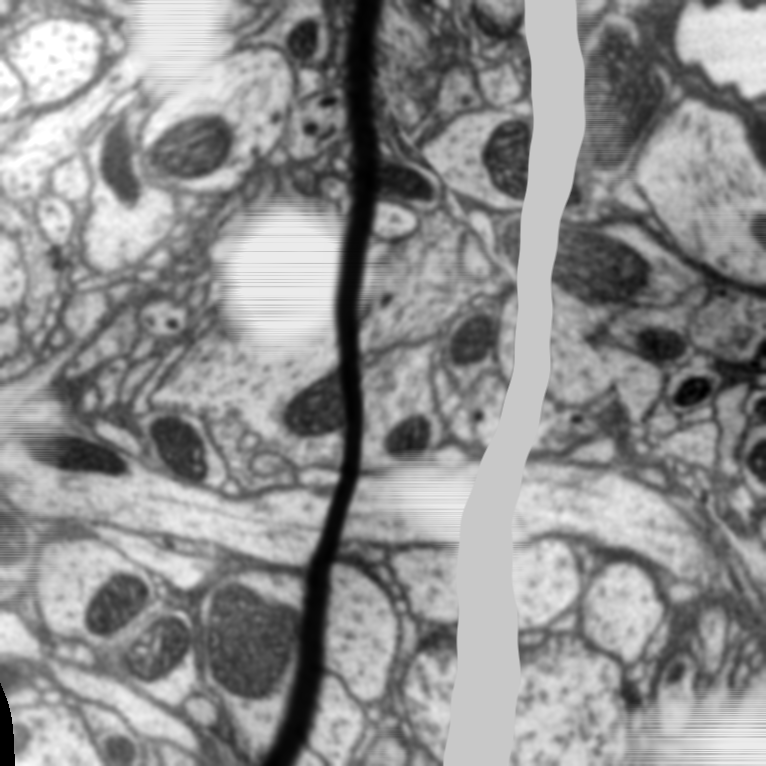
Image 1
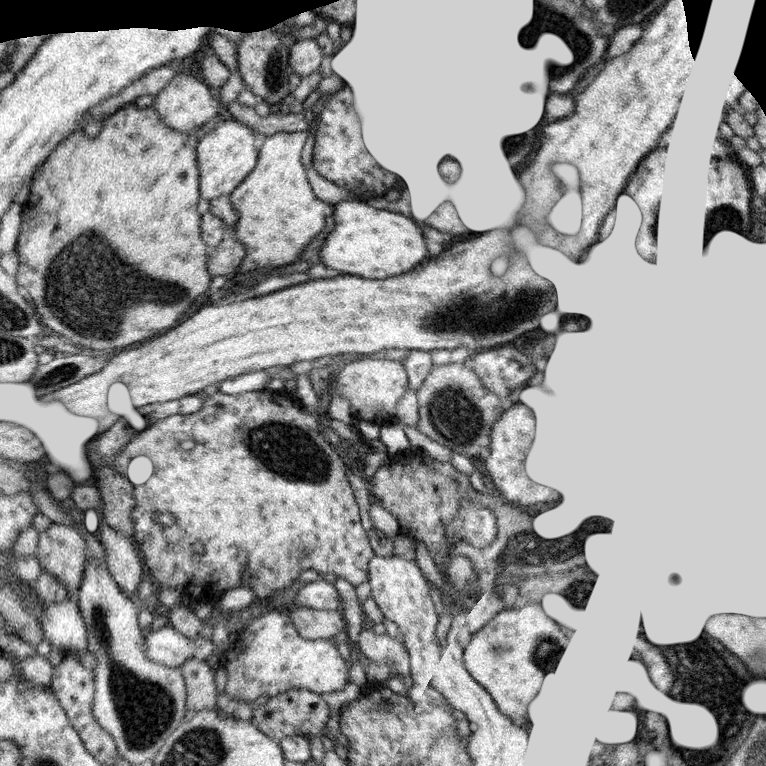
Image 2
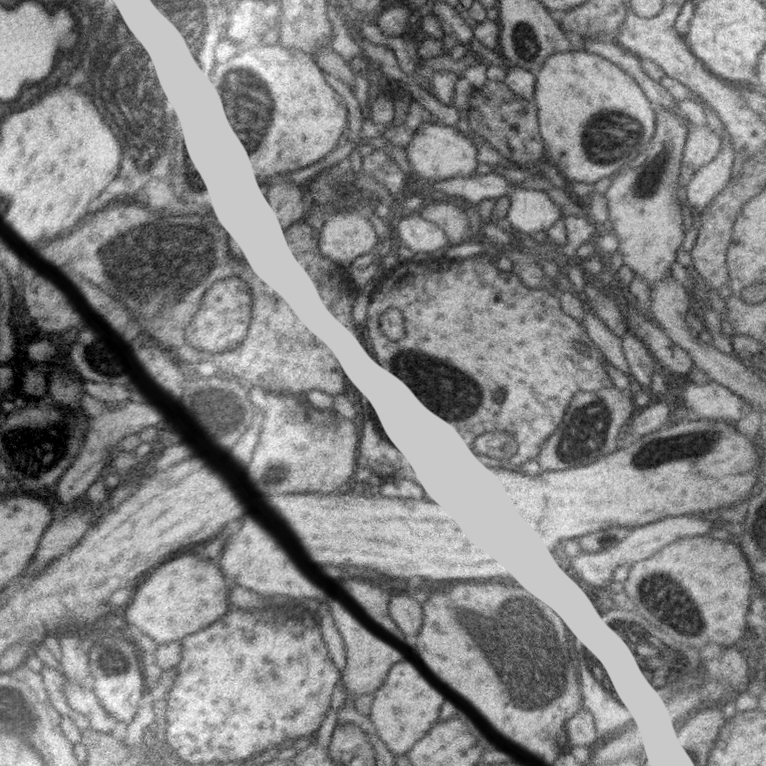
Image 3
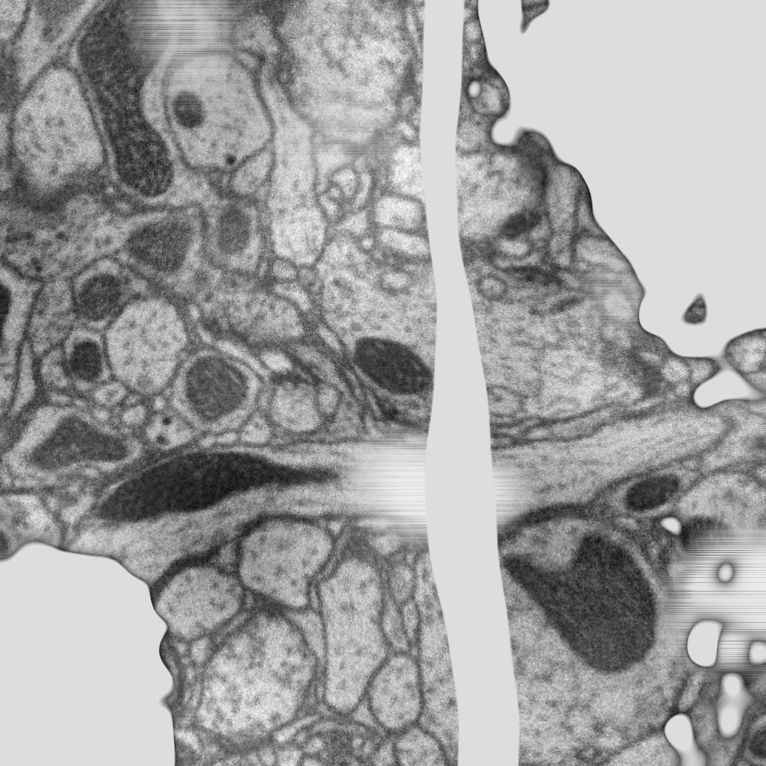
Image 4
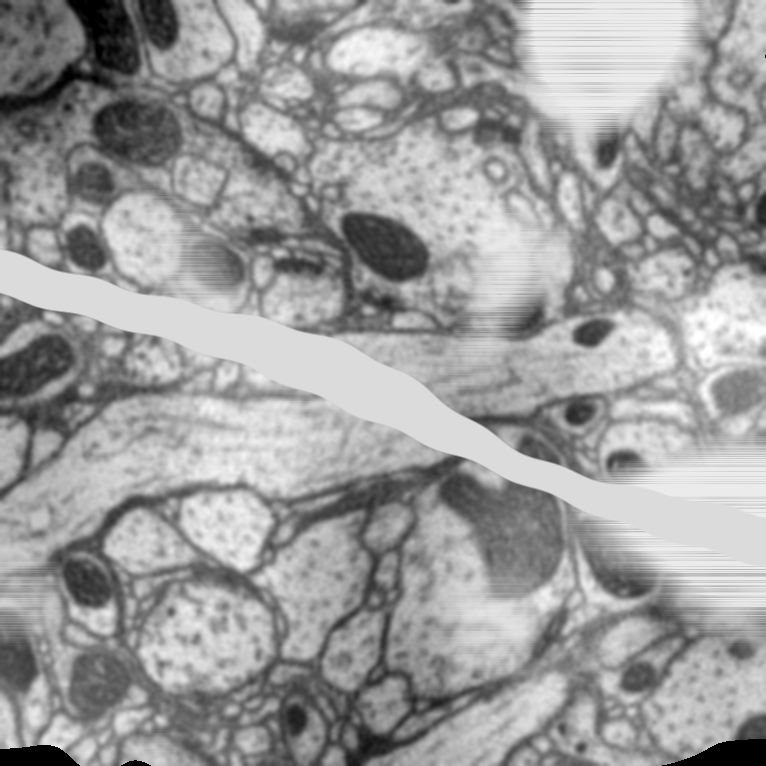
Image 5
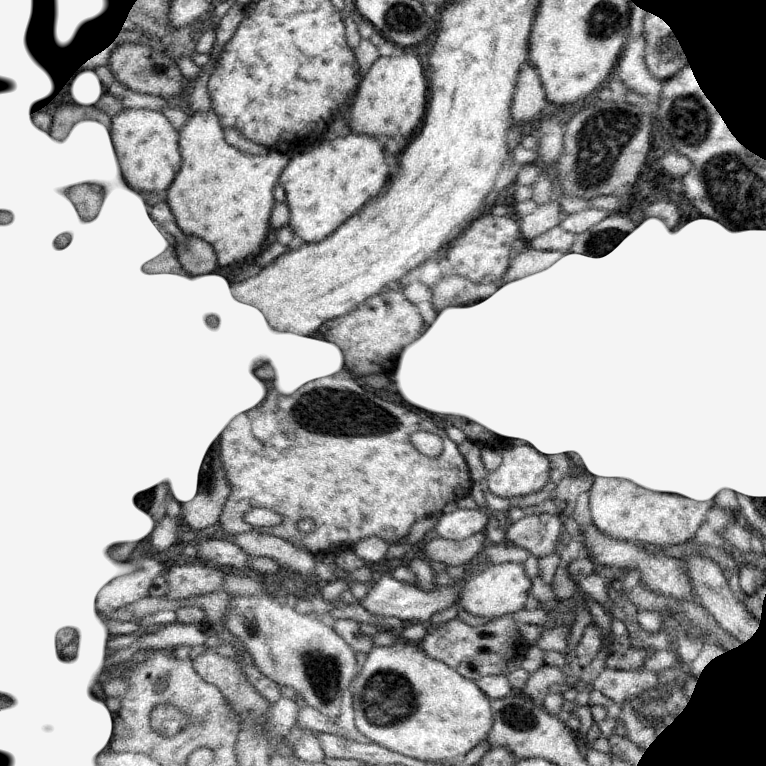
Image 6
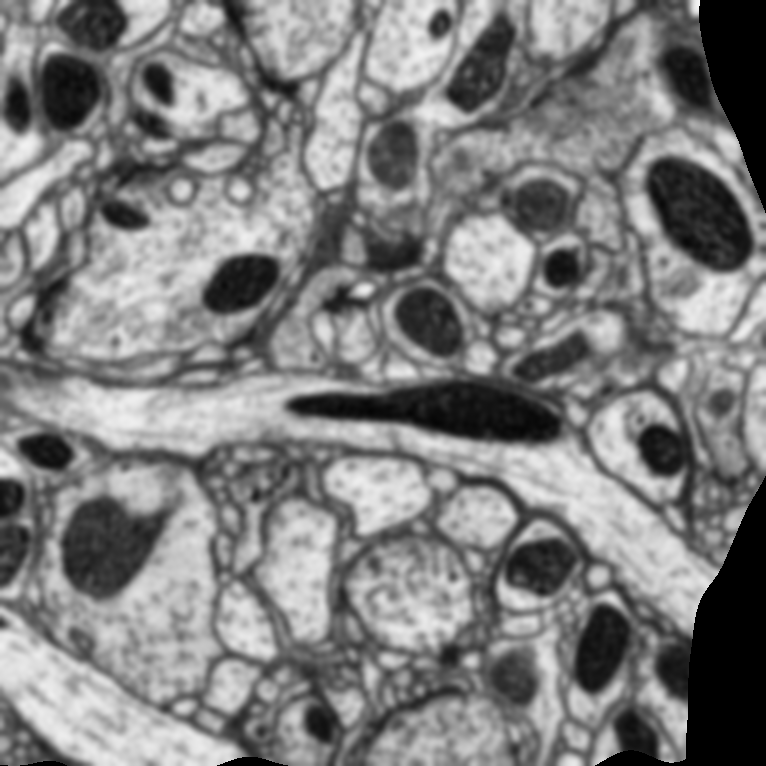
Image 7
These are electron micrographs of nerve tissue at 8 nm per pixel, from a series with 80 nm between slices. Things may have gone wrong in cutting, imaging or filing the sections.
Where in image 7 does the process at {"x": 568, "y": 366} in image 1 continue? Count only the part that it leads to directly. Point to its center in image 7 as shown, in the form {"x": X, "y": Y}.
{"x": 486, "y": 257}

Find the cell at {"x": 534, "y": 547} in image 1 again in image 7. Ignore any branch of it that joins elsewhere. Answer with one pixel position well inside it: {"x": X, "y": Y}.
{"x": 385, "y": 490}

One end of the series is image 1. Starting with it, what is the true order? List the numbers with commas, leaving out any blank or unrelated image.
1, 3, 6, 5, 2, 4, 7

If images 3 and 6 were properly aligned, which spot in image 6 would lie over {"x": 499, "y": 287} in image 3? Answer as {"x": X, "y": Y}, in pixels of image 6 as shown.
{"x": 368, "y": 520}

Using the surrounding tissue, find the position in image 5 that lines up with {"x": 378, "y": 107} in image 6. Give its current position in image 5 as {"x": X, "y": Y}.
{"x": 155, "y": 545}

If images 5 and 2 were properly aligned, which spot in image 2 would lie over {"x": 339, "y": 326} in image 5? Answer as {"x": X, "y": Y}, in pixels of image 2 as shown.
{"x": 326, "y": 361}

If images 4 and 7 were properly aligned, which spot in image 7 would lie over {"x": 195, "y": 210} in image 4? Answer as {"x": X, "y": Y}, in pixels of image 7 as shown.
{"x": 430, "y": 135}

